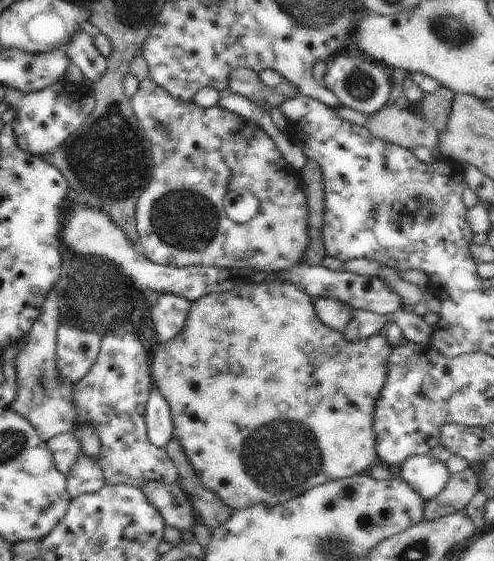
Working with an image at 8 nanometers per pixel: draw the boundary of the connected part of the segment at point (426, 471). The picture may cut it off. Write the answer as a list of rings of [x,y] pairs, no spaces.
[[[429,454],[407,458],[400,467],[398,475],[412,486],[425,502],[435,498],[451,478],[446,463],[442,463]]]

